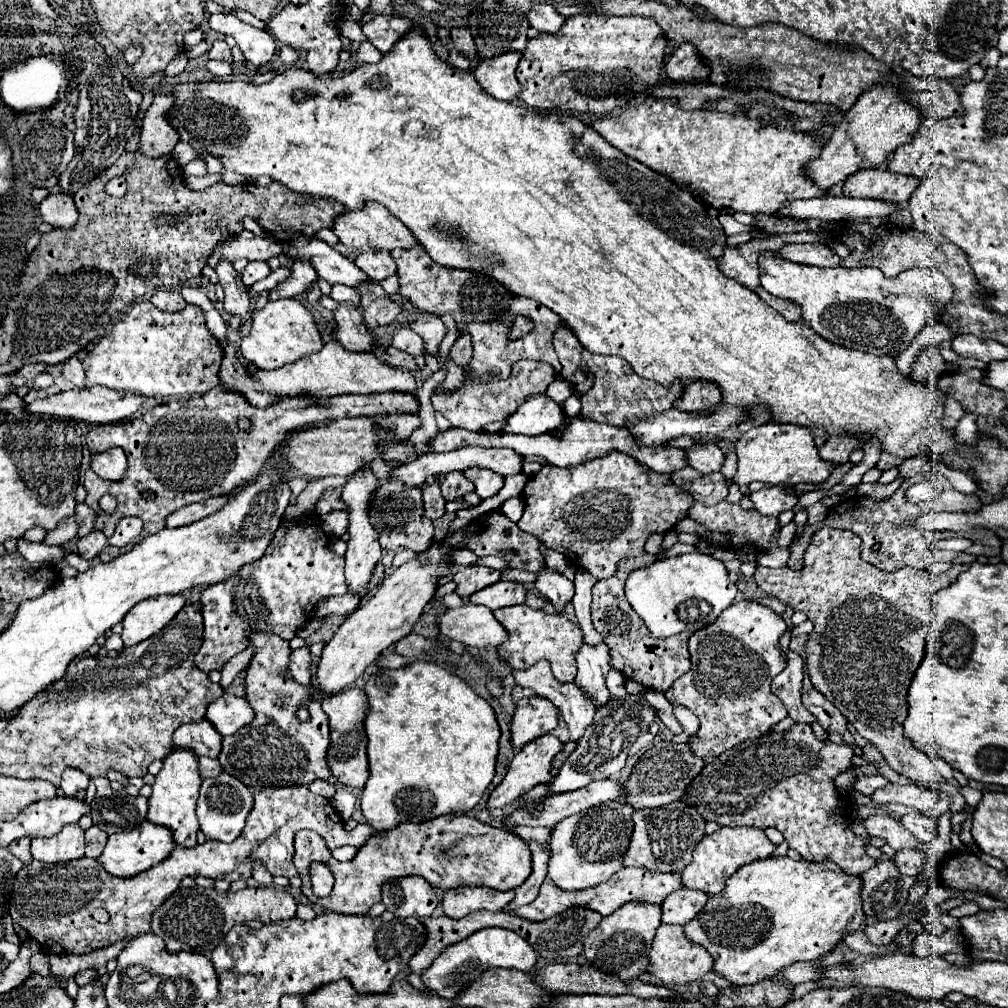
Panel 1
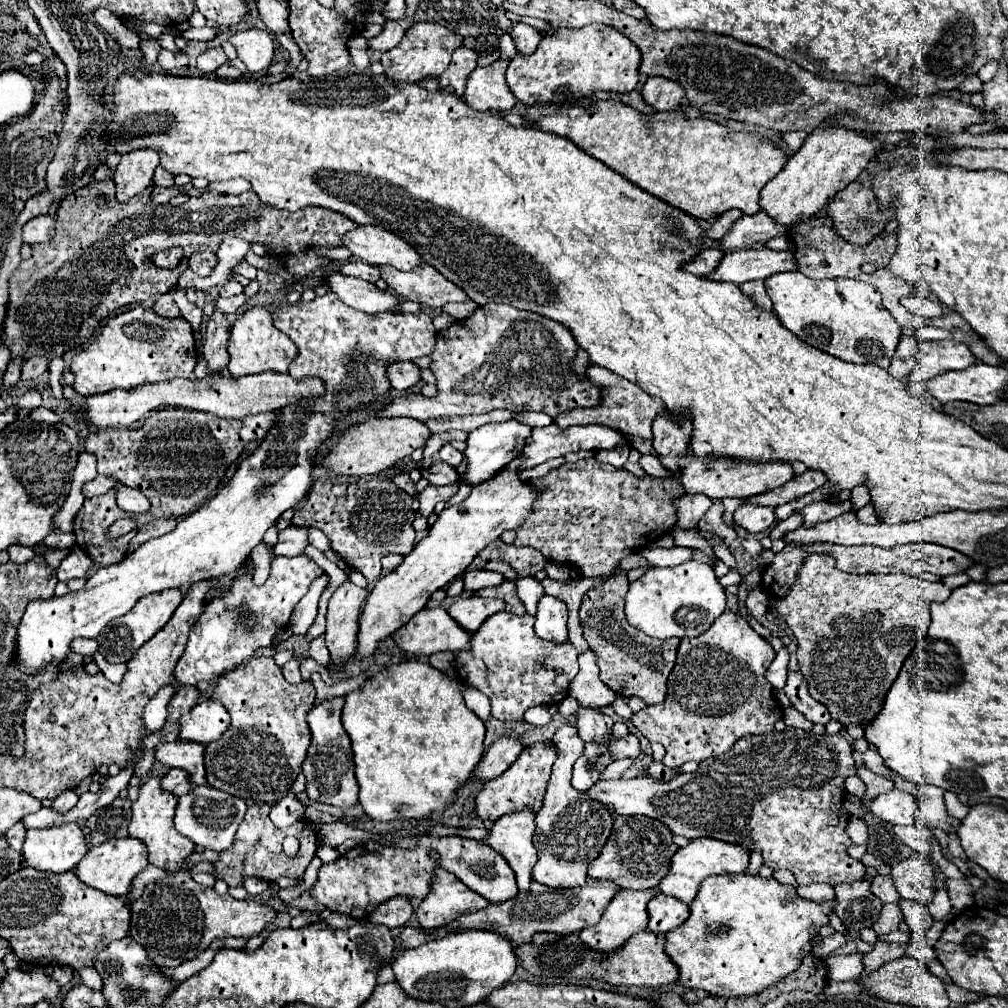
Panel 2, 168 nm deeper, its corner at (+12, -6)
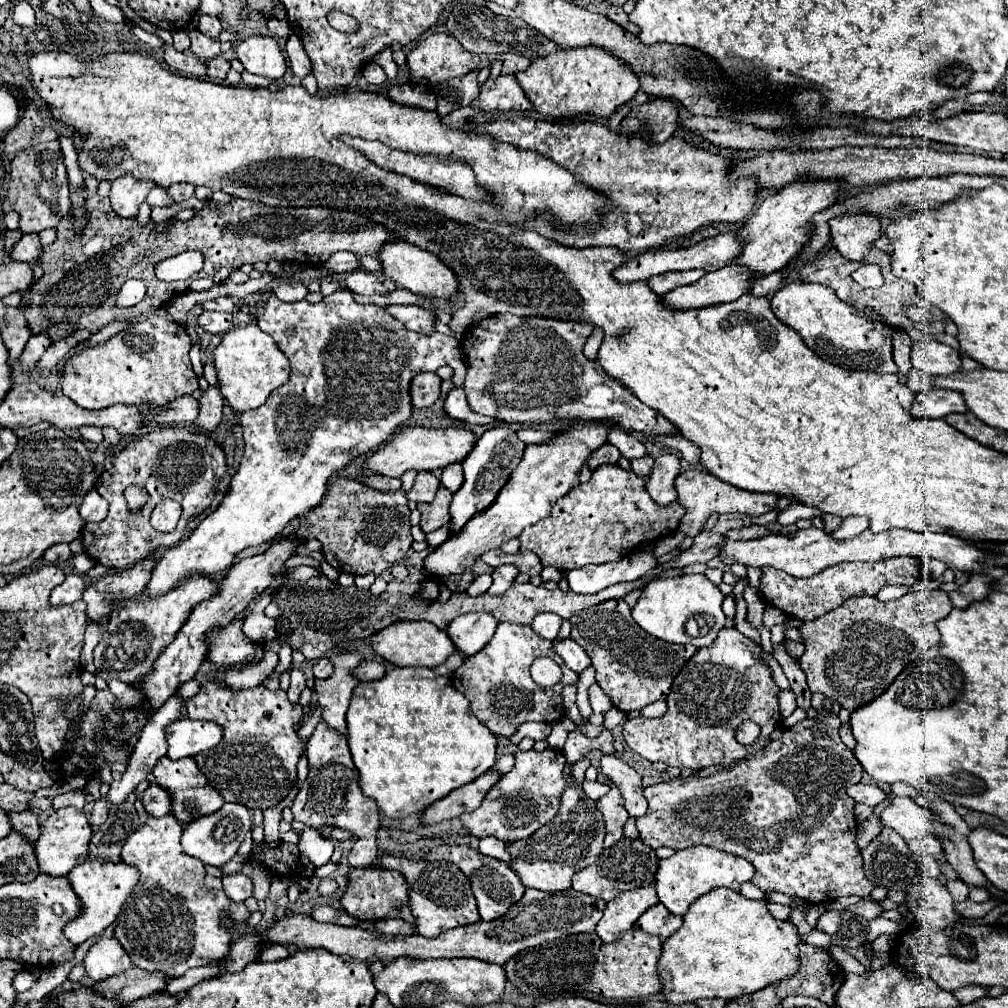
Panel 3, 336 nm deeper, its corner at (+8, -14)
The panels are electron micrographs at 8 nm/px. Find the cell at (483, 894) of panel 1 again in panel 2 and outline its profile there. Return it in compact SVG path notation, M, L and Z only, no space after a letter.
M436 870L432 892L422 900L416 916L422 928L434 930L456 920L460 914L482 910L488 904L490 902L486 898L472 892L454 874Z

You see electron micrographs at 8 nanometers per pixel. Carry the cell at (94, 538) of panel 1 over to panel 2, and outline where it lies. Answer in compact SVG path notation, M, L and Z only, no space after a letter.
M72 546L70 554L62 560L62 564L56 570L58 580L68 582L70 578L80 578L88 574L88 568L92 566L92 560L88 558L88 554L80 548L80 546Z

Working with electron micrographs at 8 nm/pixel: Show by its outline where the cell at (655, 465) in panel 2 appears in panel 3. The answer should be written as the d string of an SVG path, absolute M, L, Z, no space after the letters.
M648 454L644 458L634 458L630 460L630 466L632 466L632 472L636 472L638 476L646 478L650 474L650 468L652 468L652 458L648 458Z

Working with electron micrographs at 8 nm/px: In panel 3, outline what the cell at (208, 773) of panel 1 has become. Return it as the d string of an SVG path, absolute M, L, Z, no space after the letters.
M150 784L142 794L142 806L148 812L148 816L154 816L154 818L168 814L170 802L172 802L170 794L164 788L160 788L158 784Z

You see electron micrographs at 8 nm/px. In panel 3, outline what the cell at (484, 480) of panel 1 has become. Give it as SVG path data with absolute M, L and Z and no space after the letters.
M418 472L412 490L406 492L408 500L412 500L412 502L432 502L438 486L440 486L440 480L434 474Z

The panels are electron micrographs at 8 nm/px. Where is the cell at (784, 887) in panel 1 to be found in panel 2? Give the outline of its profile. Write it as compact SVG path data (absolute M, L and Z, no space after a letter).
M742 872L706 878L696 902L690 904L690 918L666 934L666 954L680 968L678 984L686 988L700 988L722 998L760 994L800 966L804 956L812 950L814 936L818 936L822 926L830 924L830 912L834 912L834 902L822 904L796 898L796 886L782 884L772 876L762 878Z

